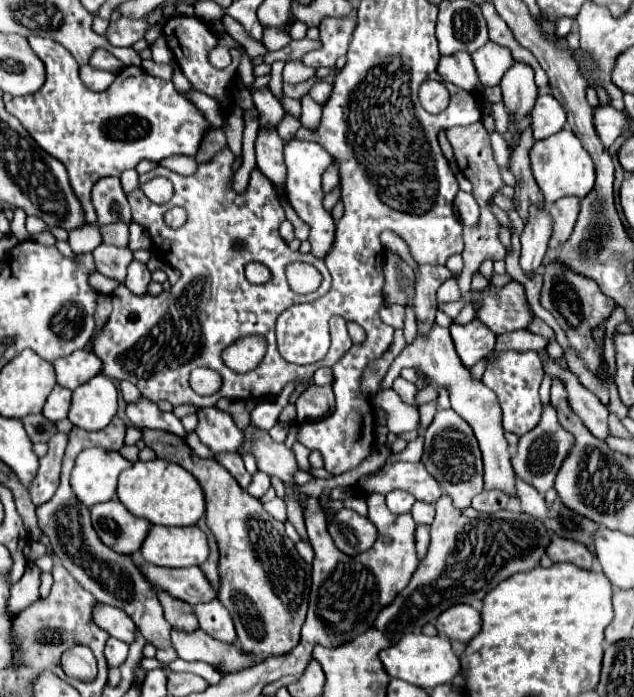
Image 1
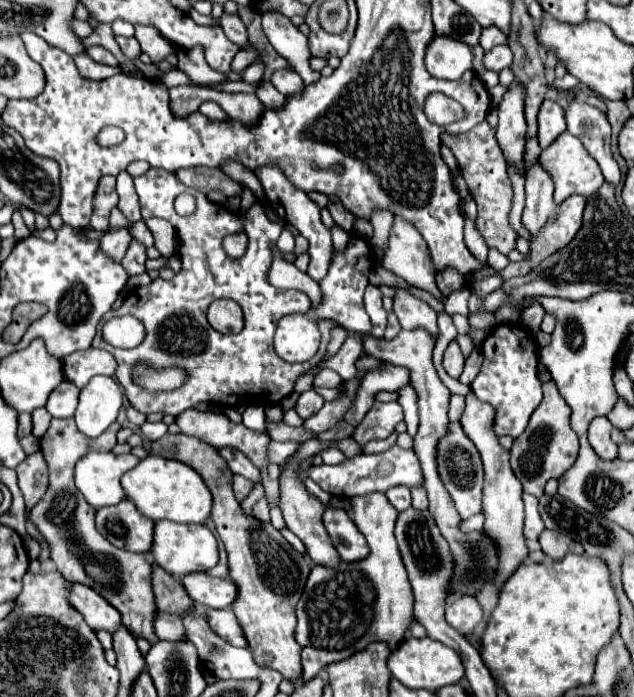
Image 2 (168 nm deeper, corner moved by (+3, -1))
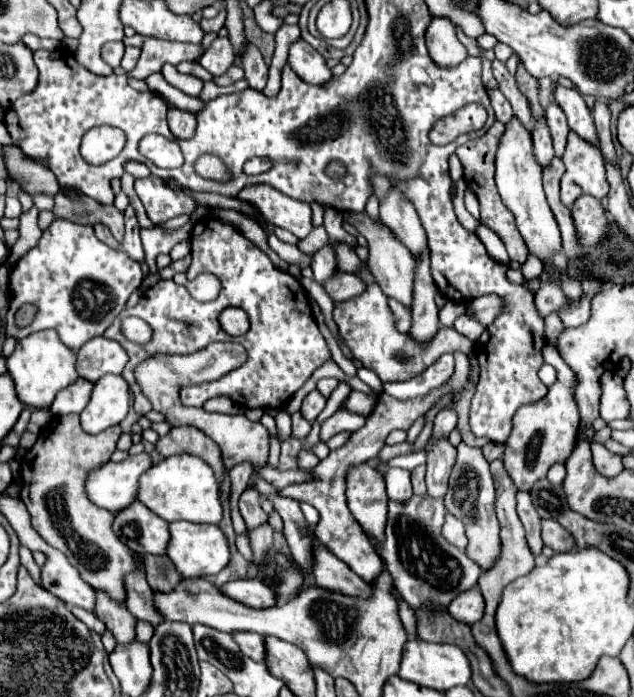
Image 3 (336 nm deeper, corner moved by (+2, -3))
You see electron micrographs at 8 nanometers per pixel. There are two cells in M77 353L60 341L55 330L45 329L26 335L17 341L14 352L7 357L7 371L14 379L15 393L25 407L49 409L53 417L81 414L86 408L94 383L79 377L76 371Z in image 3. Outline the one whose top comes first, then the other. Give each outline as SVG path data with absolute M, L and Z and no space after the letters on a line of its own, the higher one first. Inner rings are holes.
M45 329L17 341L14 352L7 357L7 371L14 379L19 402L23 402L25 407L47 409L58 392L77 382L76 363L77 353L63 345L55 330Z
M78 377L77 382L56 394L55 400L48 409L53 417L72 413L81 414L82 410L90 402L93 388L94 383L85 378Z

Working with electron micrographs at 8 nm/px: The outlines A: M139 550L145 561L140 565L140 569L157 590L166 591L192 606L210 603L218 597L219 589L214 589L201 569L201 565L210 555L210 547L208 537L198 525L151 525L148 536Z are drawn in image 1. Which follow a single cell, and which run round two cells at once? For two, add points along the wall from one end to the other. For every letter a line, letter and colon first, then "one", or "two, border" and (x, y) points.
A: two, border (145, 562), (166, 567), (200, 566)

